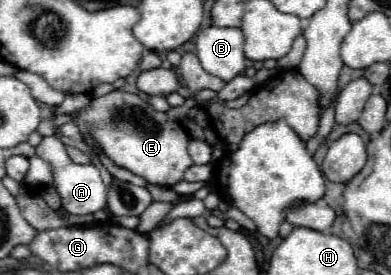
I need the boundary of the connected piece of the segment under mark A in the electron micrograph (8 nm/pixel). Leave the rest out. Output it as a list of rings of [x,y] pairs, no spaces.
[[[57,136],[43,138],[43,142],[37,146],[37,156],[43,158],[53,168],[53,188],[61,196],[61,204],[63,204],[65,212],[69,212],[69,214],[93,214],[93,212],[99,212],[105,208],[107,188],[101,182],[99,170],[93,164],[87,164],[87,166],[75,164],[67,154],[65,144]]]

